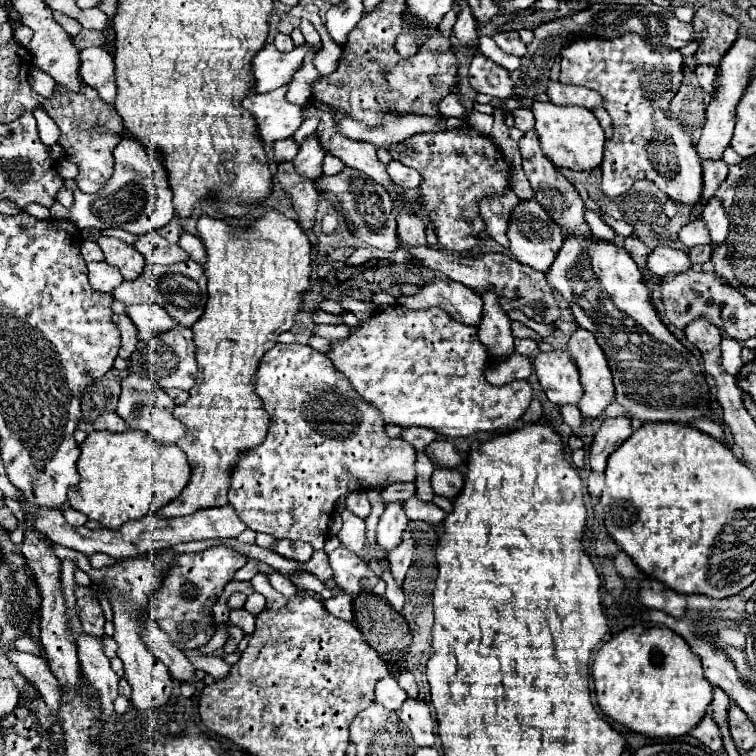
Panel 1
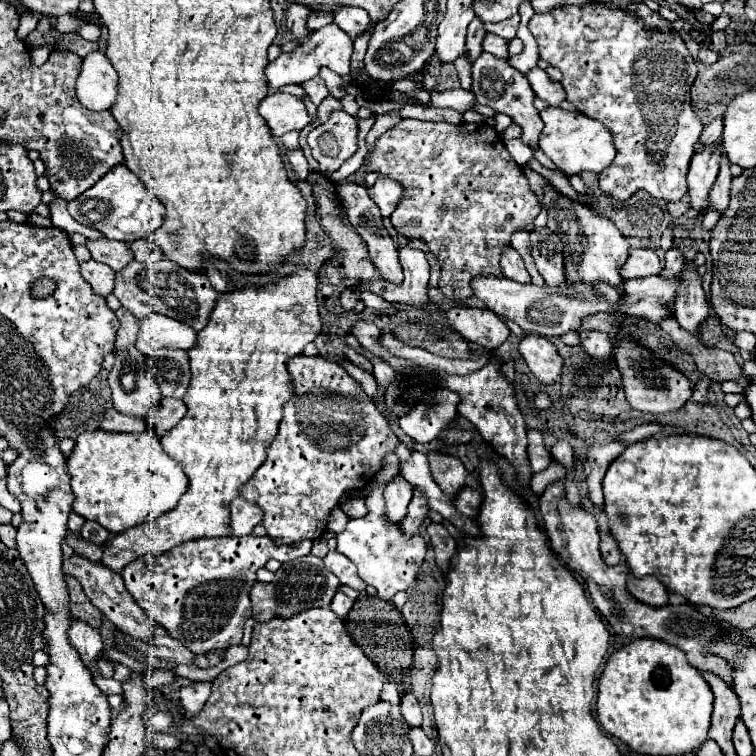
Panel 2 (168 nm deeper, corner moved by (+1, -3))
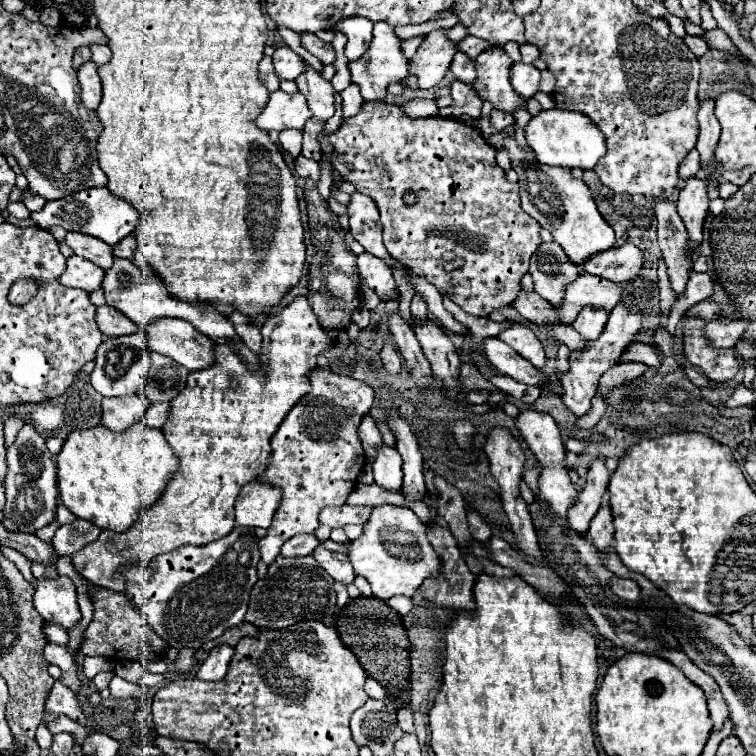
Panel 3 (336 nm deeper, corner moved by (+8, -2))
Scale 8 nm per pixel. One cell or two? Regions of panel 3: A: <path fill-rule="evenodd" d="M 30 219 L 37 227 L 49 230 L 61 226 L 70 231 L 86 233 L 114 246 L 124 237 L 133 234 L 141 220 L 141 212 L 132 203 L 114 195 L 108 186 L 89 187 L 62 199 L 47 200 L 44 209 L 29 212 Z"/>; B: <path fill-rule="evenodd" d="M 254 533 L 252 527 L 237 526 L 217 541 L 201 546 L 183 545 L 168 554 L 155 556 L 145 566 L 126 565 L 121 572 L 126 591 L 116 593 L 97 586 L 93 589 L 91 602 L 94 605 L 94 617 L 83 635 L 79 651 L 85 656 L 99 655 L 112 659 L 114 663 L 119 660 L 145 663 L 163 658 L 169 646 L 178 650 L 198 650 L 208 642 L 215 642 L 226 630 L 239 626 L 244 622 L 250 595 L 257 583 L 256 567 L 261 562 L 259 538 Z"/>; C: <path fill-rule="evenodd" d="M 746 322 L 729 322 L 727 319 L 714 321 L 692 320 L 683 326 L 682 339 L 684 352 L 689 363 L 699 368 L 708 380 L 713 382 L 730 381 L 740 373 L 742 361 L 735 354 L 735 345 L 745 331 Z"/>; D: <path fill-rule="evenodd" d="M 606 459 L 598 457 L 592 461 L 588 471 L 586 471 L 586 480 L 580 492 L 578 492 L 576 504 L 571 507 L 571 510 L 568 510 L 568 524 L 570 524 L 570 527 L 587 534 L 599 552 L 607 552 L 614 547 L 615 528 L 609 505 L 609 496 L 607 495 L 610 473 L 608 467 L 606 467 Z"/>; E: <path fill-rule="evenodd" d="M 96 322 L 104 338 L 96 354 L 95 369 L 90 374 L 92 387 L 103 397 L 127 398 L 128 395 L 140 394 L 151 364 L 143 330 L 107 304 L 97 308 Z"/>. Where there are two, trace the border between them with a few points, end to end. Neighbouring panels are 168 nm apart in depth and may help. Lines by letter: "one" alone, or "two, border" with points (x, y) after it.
A: one
B: two, border (123, 593), (145, 622), (169, 645)
C: two, border (706, 323), (701, 331), (709, 344), (716, 348), (731, 347), (733, 349)
D: two, border (606, 494), (589, 523), (587, 533)
E: two, border (141, 330), (121, 336), (104, 337)

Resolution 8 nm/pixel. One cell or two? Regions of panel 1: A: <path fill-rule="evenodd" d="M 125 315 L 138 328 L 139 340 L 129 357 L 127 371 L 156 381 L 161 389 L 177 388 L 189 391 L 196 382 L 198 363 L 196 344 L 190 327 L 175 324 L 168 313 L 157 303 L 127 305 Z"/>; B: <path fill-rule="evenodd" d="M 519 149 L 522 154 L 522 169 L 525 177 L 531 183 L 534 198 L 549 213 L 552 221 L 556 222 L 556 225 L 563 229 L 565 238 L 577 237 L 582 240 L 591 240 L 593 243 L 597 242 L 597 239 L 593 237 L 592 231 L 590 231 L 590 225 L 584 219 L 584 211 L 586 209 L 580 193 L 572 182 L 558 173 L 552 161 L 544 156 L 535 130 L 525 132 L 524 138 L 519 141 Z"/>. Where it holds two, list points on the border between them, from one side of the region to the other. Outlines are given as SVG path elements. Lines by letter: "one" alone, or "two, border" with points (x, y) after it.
A: two, border (175, 324), (152, 339), (139, 340)
B: one

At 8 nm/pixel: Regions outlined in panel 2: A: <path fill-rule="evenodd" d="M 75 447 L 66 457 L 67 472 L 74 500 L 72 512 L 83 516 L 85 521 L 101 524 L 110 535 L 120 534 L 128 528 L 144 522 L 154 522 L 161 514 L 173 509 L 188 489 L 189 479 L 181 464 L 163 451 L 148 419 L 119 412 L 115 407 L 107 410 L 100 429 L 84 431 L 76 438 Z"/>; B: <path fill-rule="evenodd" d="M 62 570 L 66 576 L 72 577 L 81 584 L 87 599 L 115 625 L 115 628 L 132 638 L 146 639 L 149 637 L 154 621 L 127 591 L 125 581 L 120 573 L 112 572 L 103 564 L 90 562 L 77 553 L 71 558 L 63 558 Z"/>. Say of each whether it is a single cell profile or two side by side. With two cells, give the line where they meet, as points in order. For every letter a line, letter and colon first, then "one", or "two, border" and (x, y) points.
A: two, border (148, 425), (140, 432), (115, 432), (100, 429)
B: one

